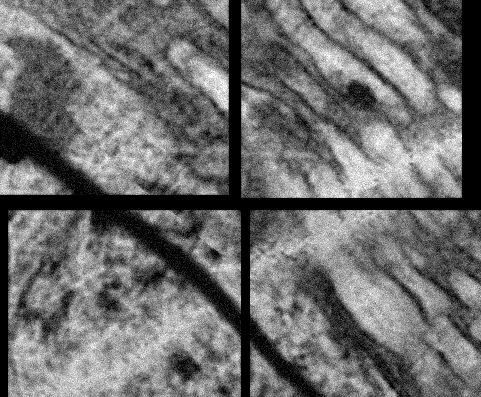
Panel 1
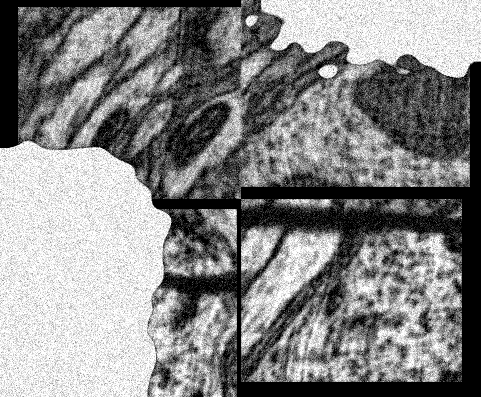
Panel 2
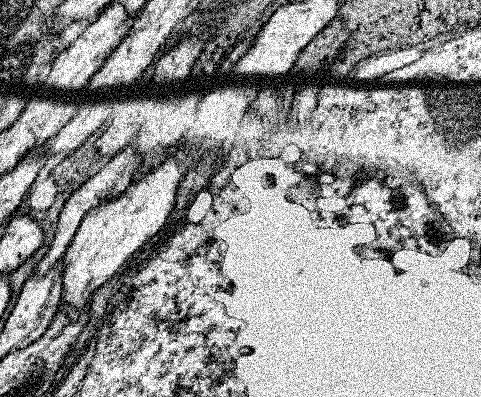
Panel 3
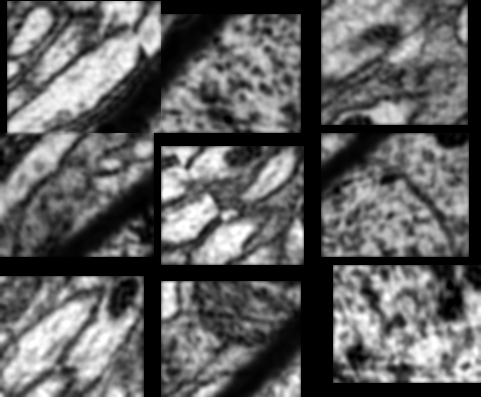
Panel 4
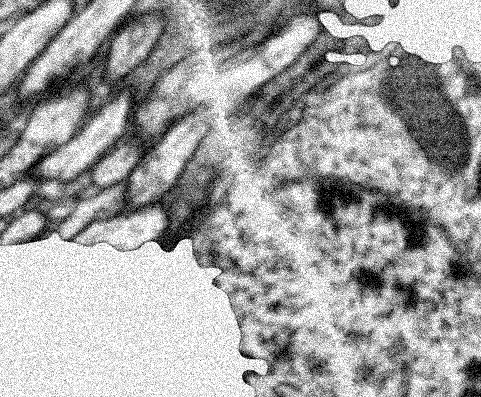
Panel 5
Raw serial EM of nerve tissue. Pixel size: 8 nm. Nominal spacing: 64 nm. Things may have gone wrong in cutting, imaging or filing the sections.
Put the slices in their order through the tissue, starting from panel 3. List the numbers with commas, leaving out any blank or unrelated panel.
3, 5, 1, 2, 4

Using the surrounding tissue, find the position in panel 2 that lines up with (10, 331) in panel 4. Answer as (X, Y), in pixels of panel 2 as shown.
(55, 33)

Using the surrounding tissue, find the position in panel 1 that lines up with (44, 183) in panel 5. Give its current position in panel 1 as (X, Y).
(436, 220)

